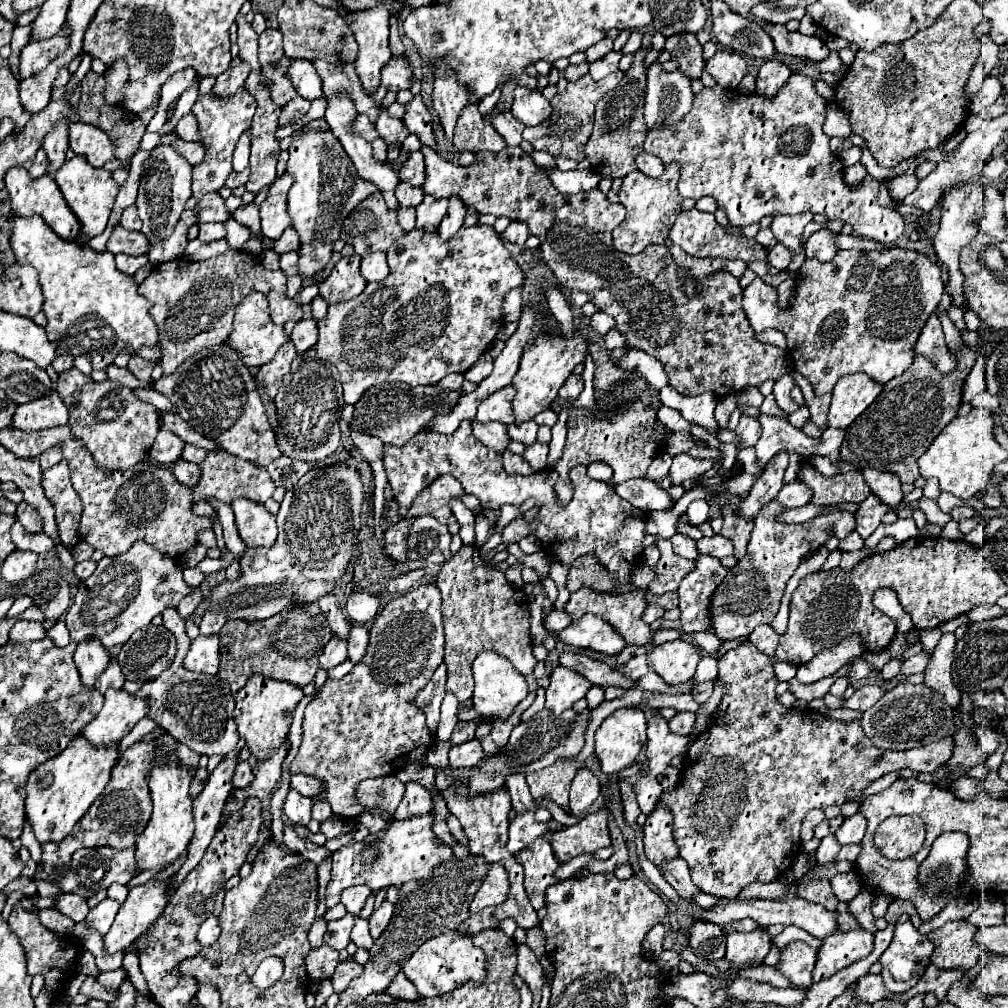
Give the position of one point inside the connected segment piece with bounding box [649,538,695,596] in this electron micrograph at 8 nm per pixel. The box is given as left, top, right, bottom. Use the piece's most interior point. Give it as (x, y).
(670, 569)

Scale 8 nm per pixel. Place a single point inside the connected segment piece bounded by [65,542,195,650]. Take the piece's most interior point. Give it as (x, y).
(124, 593)

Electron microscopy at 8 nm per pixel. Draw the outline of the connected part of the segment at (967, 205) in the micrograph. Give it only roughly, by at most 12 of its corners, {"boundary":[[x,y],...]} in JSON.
{"boundary":[[953,188],[943,198],[935,234],[947,266],[945,292],[965,308],[959,252],[979,234],[983,188]]}

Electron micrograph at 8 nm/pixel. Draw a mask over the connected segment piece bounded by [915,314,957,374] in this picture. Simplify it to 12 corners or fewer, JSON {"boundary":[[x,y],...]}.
{"boundary":[[933,314],[915,344],[915,354],[943,374],[957,356],[945,346],[939,318]]}

